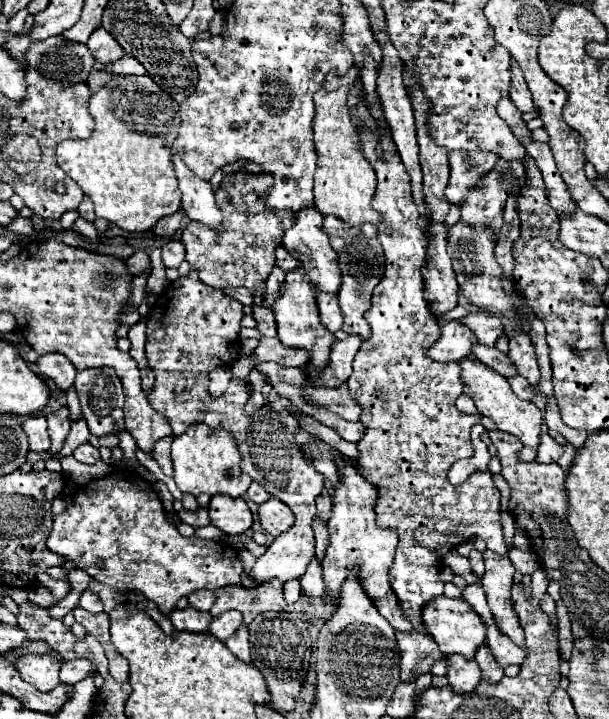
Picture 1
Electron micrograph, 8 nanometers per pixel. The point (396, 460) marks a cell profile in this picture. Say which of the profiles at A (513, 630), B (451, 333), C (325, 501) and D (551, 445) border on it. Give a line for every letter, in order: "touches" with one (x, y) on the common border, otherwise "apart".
A: touches (495, 551)
B: touches (432, 345)
C: apart
D: apart

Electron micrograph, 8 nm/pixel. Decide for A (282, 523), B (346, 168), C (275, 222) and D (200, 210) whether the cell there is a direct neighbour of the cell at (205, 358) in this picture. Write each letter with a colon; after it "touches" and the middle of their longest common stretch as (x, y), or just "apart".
A: touches (289, 509)
B: apart
C: touches (203, 282)
D: apart

